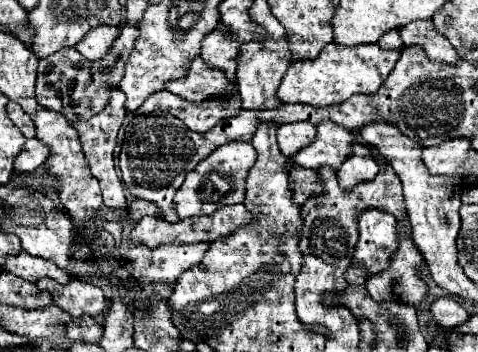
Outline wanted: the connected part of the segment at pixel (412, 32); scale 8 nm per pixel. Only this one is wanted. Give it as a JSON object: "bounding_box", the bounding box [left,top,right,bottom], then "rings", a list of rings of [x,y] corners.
{"bounding_box":[399,21,459,63],"rings":[[[413,21],[399,29],[403,45],[421,45],[431,61],[453,63],[459,59],[453,45],[433,27],[431,21]]]}

